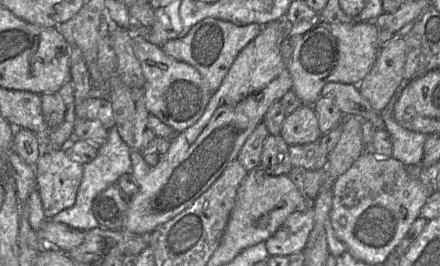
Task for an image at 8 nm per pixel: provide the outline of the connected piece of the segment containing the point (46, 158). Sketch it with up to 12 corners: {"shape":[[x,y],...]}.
{"shape":[[43,146],[33,167],[47,219],[75,203],[83,164]]}

